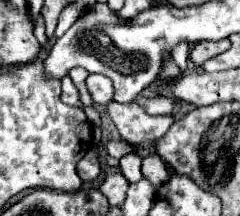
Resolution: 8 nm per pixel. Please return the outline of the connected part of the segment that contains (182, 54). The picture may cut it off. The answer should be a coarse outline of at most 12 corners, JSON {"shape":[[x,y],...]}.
{"shape":[[188,44],[172,54],[172,60],[184,72],[188,68]]}

